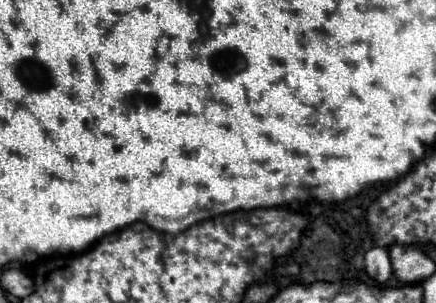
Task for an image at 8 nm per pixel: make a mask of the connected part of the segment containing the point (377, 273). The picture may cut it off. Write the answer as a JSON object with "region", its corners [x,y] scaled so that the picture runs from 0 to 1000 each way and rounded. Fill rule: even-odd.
{"region":[[[851,815],[837,835],[837,888],[846,901],[846,914],[865,921],[869,934],[883,934],[897,908],[897,861],[892,861],[892,835],[883,815]]]}

